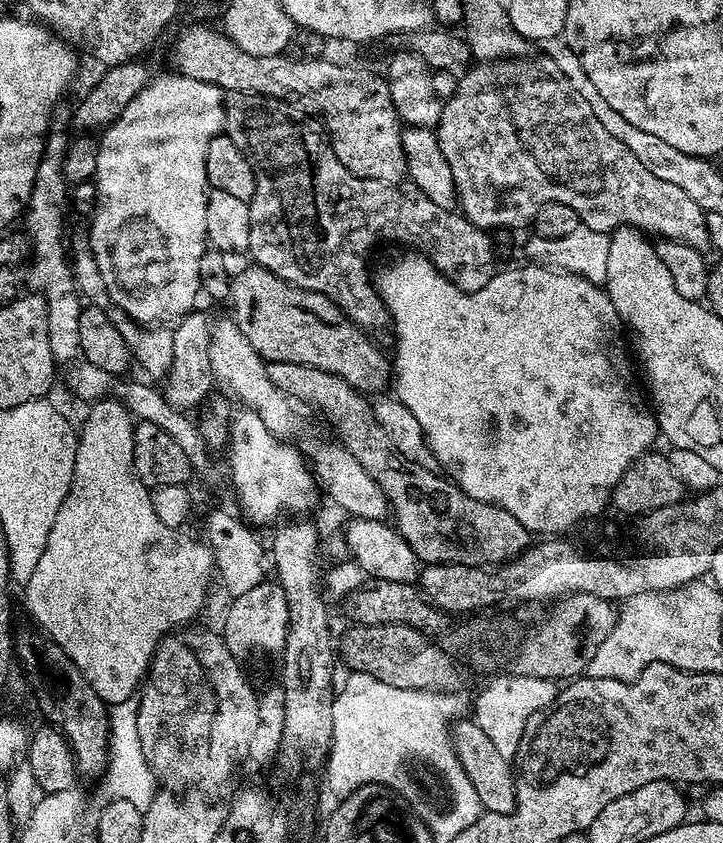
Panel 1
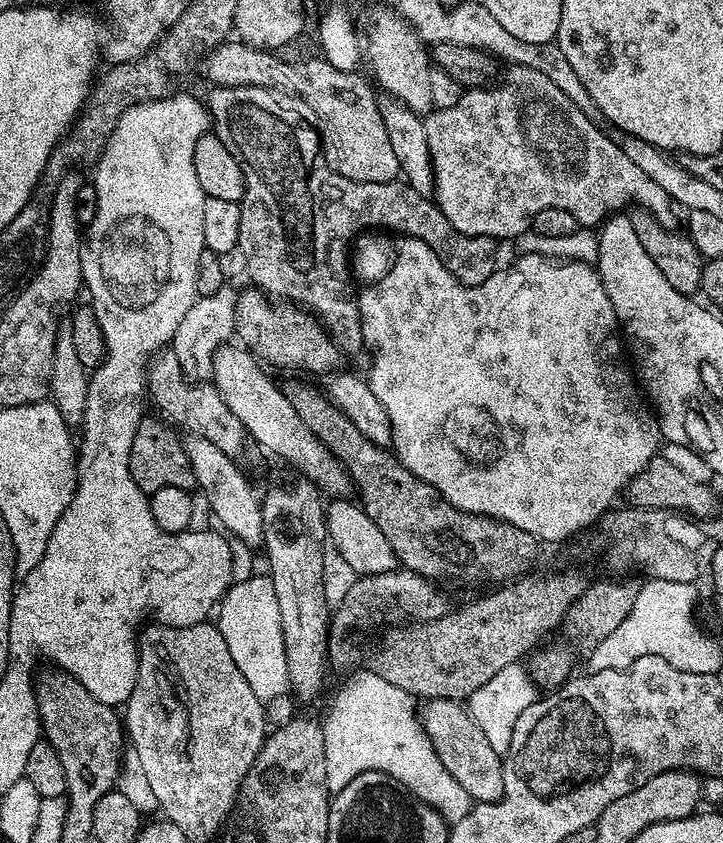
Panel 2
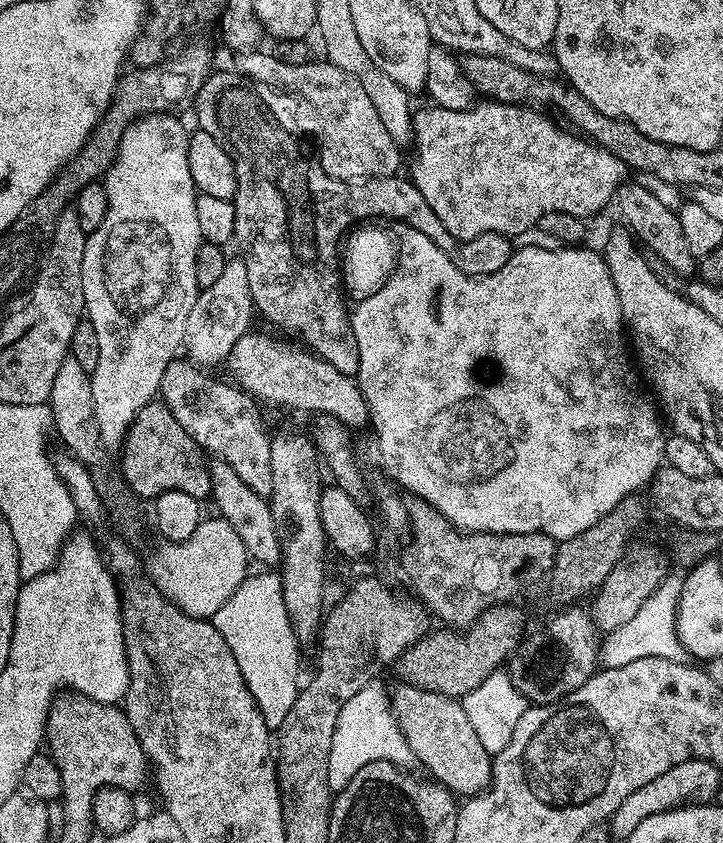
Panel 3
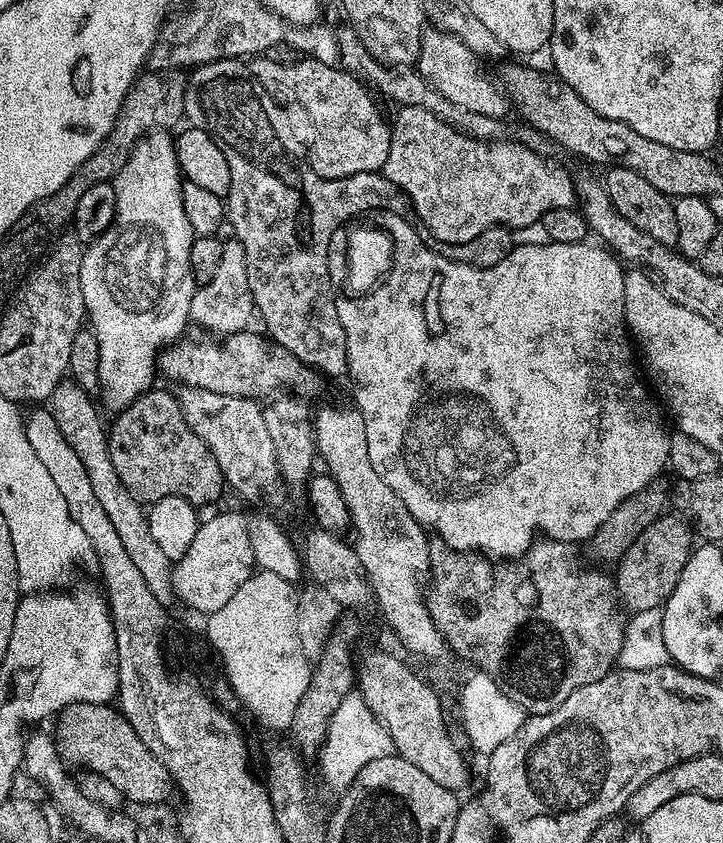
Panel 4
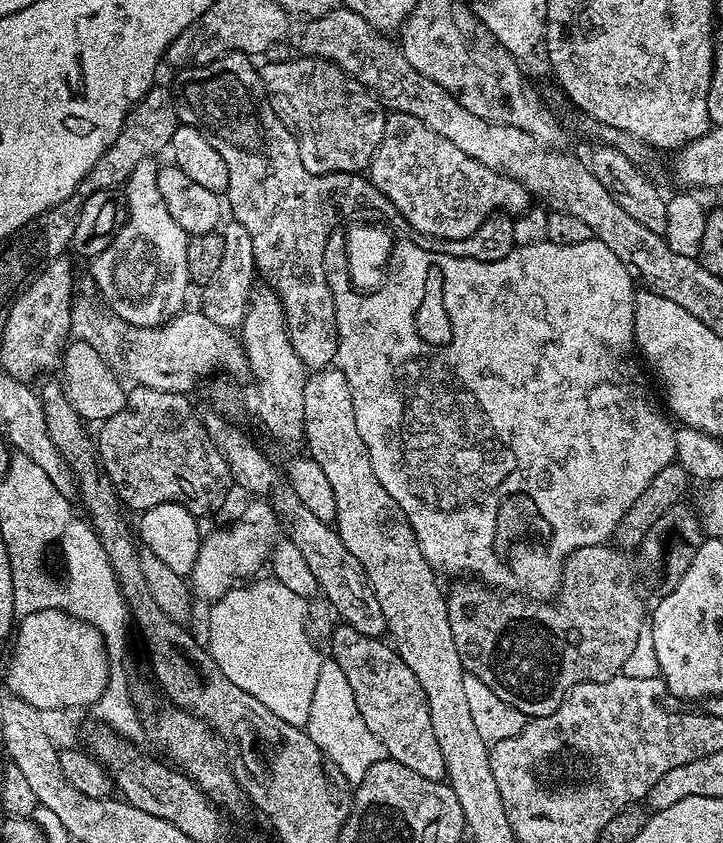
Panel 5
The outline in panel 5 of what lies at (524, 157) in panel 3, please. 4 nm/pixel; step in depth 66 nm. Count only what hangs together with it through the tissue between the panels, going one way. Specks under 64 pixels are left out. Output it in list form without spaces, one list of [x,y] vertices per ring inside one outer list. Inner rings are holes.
[[[389,111],[385,115],[382,142],[378,142],[378,150],[374,150],[366,175],[383,194],[385,201],[400,211],[399,219],[405,225],[408,223],[413,228],[413,233],[421,232],[422,235],[433,236],[441,242],[467,240],[484,225],[489,216],[507,214],[515,218],[520,213],[527,212],[530,207],[530,193],[520,181],[503,172],[495,172],[490,166],[470,158],[470,154],[462,154],[454,142],[446,142],[446,138],[430,130],[426,122],[418,122],[418,118],[405,112]]]

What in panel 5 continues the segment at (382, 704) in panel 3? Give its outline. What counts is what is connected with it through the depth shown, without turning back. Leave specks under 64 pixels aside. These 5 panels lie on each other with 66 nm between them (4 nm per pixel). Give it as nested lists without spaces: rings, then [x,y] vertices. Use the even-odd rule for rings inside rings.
[[[326,658],[319,666],[318,683],[311,699],[310,718],[306,725],[308,736],[335,771],[349,784],[360,784],[366,770],[387,757],[385,747],[379,739],[370,733],[366,722],[362,720],[361,712],[357,710],[357,700],[345,676],[340,672],[336,660]]]

